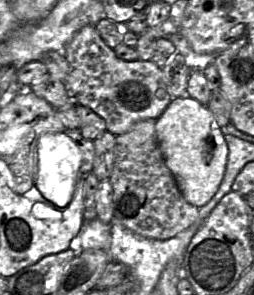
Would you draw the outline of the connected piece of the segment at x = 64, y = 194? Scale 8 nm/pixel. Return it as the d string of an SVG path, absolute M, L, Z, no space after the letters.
M46 133L37 144L37 175L35 187L48 201L58 208L65 208L72 200L82 155L66 133Z

